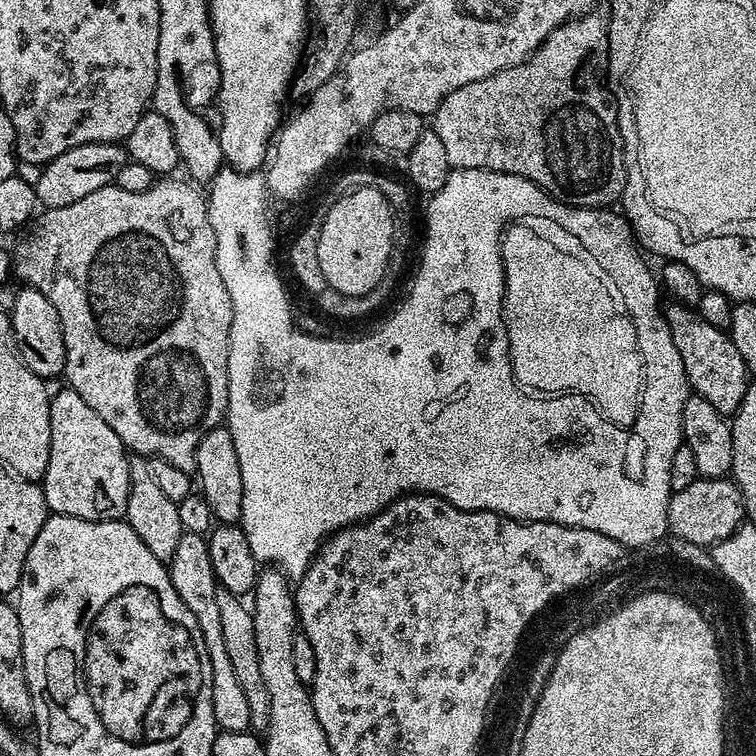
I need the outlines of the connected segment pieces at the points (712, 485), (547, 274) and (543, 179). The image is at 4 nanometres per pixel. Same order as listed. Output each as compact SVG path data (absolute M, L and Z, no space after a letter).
M697 478L686 490L673 492L668 499L668 530L673 537L705 546L713 546L734 534L746 517L743 496L732 478L705 480Z
M517 216L504 229L504 235L500 238L500 253L502 254L502 266L504 267L504 325L508 331L508 353L512 363L512 377L516 383L528 390L539 390L544 394L575 394L592 401L595 411L599 412L605 420L615 424L617 428L631 428L632 423L638 418L640 409L640 394L644 391L644 363L640 357L640 343L634 330L634 322L628 316L626 302L622 300L622 294L618 286L602 270L602 262L574 238L562 226L550 222L550 218L541 216Z
M593 10L583 16L575 16L562 26L553 30L545 40L532 51L528 59L518 66L498 70L498 74L490 74L490 78L478 78L478 82L466 82L466 86L458 86L436 107L434 113L434 131L442 138L446 158L452 168L485 168L491 172L505 172L526 178L539 188L549 192L555 200L562 204L572 204L576 208L603 208L612 206L621 199L624 183L627 180L628 168L624 164L624 148L618 130L618 114L612 90L608 87L606 69L608 66L608 17L603 11Z

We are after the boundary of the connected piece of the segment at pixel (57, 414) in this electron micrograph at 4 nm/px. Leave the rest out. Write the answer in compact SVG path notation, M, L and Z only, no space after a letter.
M67 386L61 388L61 392L50 399L50 462L42 481L49 513L83 520L121 519L130 490L129 453L118 434L114 434L114 430L110 430L110 426L98 418L96 411L74 389Z

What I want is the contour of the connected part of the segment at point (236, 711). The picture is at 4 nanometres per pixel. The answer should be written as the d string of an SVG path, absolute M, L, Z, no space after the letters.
M184 531L182 538L178 538L174 558L167 561L166 567L170 574L170 582L174 582L174 590L178 590L178 598L182 598L182 602L186 602L190 614L194 614L194 618L198 618L198 626L202 630L202 638L206 642L206 654L210 654L212 697L214 698L214 718L217 729L225 732L249 731L250 706L246 706L246 694L242 694L242 686L238 686L238 677L234 675L234 666L230 666L230 658L226 655L226 645L222 642L218 602L214 599L218 585L214 566L210 562L207 539L198 533Z

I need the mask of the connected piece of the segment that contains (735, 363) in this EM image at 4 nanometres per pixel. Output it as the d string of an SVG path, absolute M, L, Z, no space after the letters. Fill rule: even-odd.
M668 302L663 305L663 309L666 326L670 326L670 334L674 338L674 346L686 366L689 389L695 395L706 398L714 410L731 417L738 410L750 383L748 364L742 362L738 346L734 346L731 335L725 329L710 326L710 322L706 322L706 318L702 318L695 307Z

